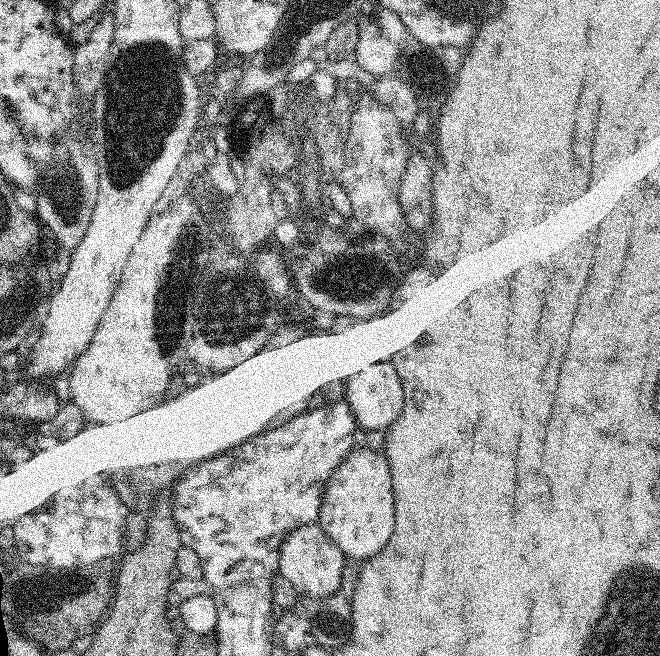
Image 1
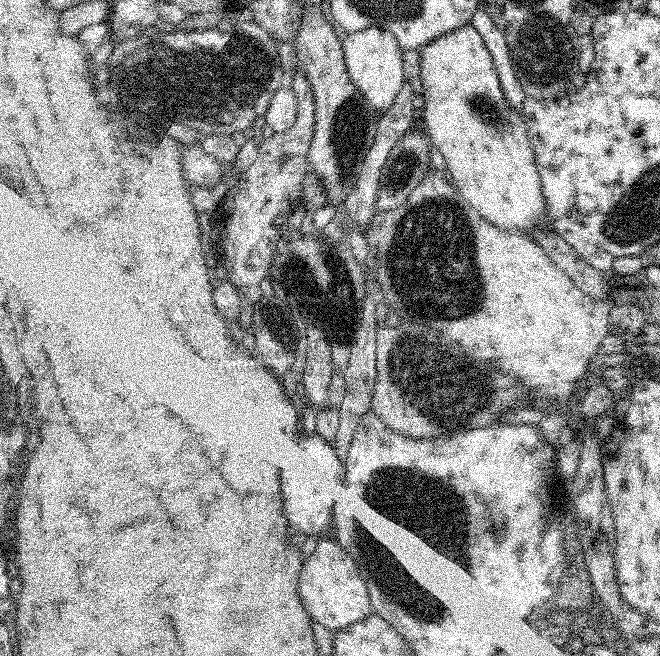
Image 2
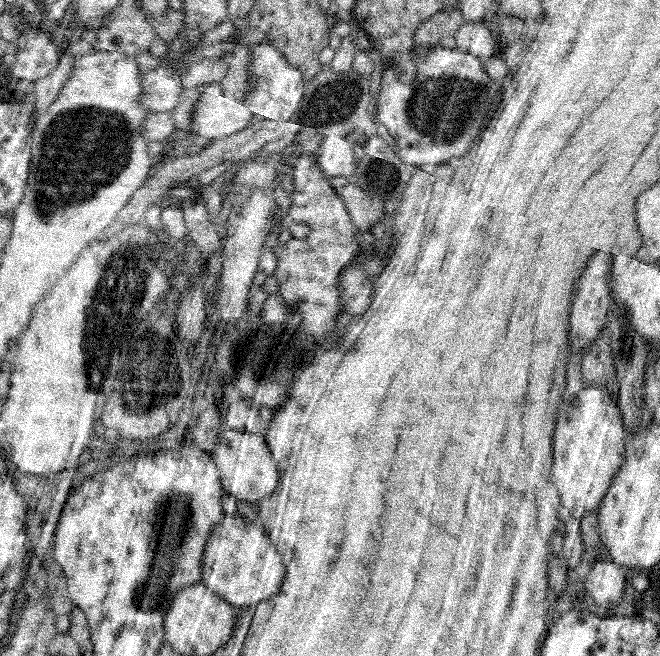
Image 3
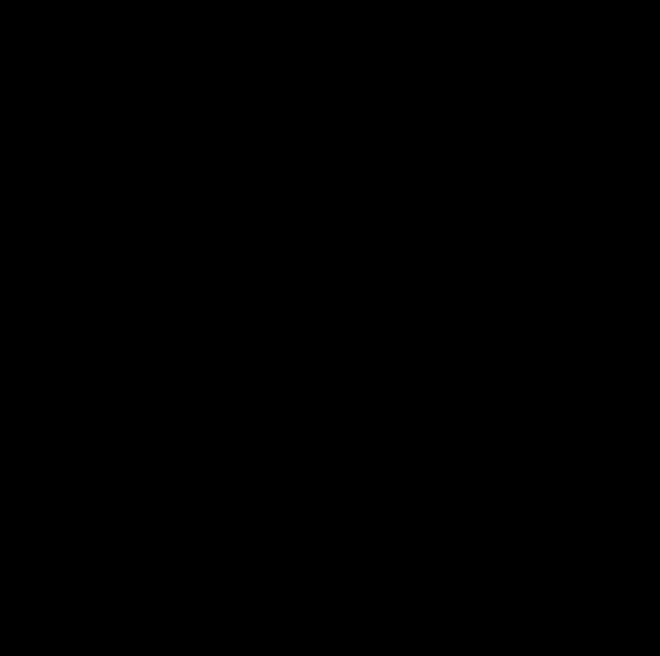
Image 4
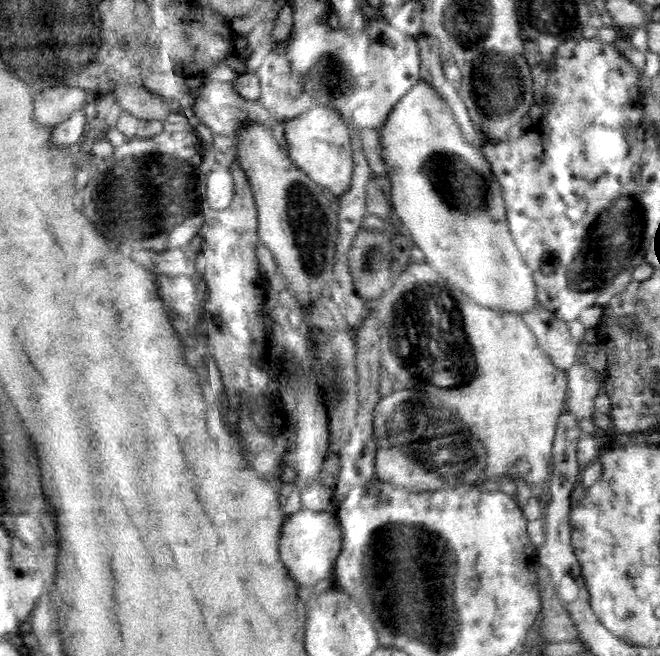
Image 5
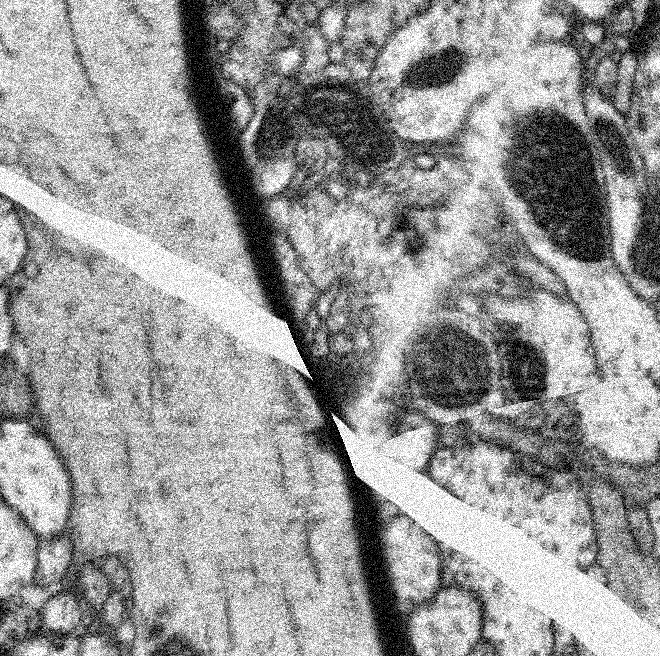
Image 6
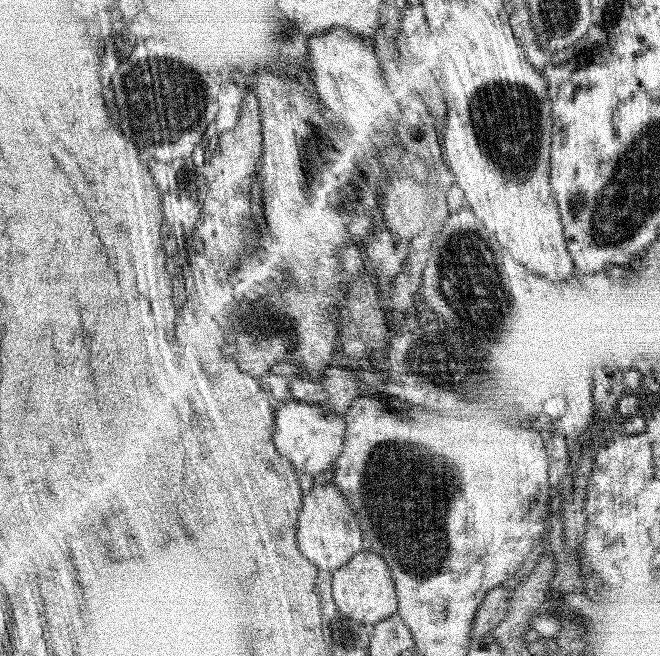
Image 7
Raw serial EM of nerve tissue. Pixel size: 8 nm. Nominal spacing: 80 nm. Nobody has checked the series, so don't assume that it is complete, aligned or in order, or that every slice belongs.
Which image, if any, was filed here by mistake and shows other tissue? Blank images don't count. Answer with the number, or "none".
none

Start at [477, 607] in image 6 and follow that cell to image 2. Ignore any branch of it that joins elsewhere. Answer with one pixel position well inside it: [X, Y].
[378, 655]

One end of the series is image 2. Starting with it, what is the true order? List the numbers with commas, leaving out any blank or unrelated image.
2, 5, 7, 3, 1, 6

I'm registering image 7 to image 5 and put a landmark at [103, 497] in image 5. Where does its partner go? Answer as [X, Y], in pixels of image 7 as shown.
[62, 415]

